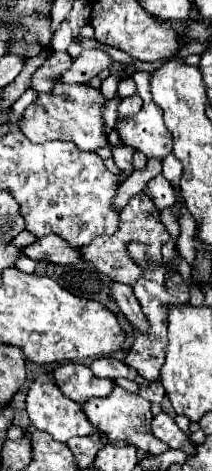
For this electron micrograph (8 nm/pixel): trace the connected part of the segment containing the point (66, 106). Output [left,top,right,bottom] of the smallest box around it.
[19,82,109,152]

